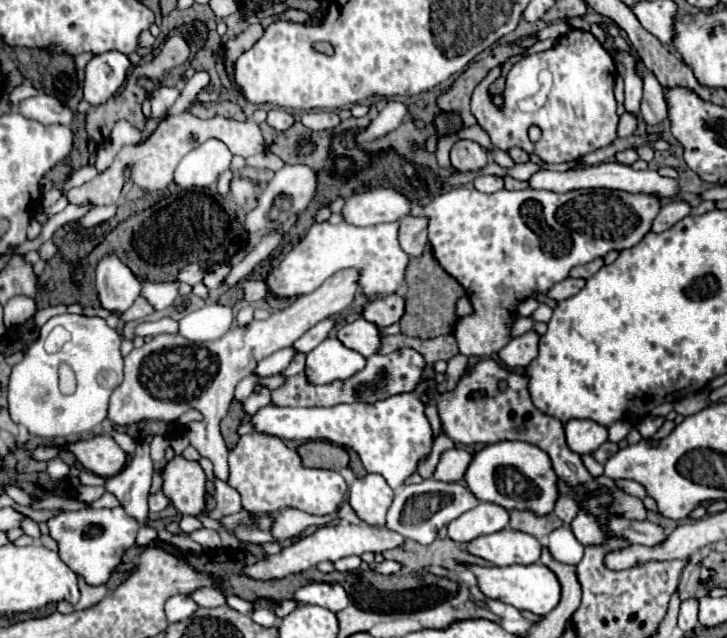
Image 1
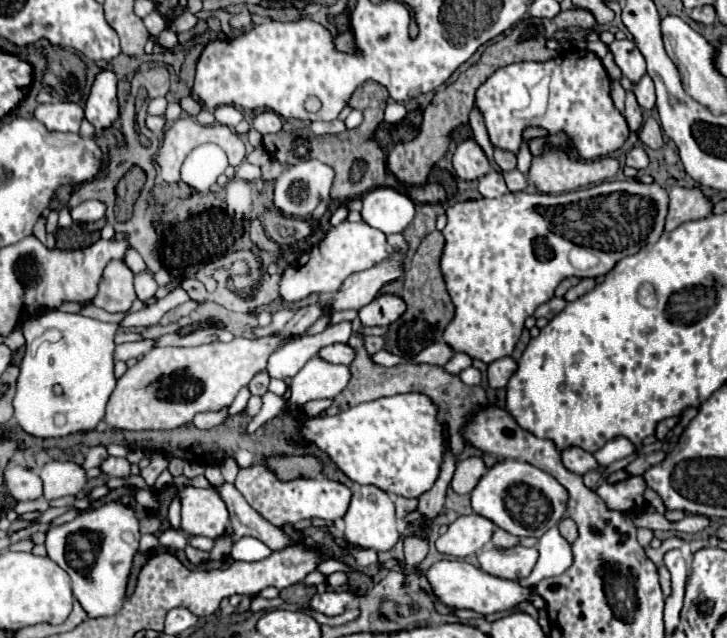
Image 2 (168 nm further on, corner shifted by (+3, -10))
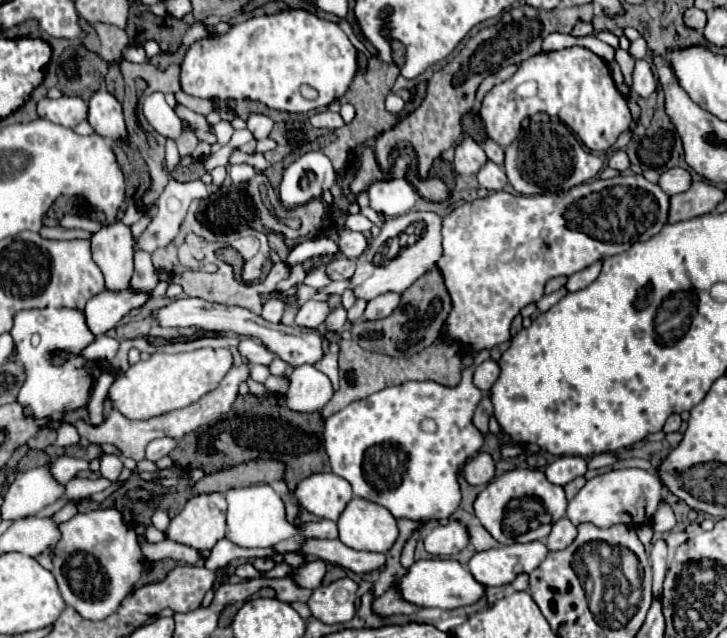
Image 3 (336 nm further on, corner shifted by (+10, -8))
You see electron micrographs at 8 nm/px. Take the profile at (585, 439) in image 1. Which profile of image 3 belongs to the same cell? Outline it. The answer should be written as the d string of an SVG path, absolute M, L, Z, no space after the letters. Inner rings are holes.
M560 456L556 458L556 462L552 462L544 474L546 478L556 484L556 486L566 486L568 482L572 482L578 476L584 476L586 472L586 460L580 456Z

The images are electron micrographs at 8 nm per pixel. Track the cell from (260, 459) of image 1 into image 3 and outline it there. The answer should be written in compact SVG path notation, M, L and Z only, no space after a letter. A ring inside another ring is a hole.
M312 474L296 488L300 506L320 518L334 522L340 518L352 496L352 486L336 474Z

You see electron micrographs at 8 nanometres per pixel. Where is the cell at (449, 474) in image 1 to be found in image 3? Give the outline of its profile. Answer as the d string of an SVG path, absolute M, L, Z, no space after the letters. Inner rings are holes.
M480 452L480 454L476 454L474 458L470 458L470 460L466 462L462 474L464 474L464 478L466 478L470 484L474 484L474 486L478 486L478 484L488 484L488 482L496 476L496 464L494 464L494 460L492 460L490 454Z

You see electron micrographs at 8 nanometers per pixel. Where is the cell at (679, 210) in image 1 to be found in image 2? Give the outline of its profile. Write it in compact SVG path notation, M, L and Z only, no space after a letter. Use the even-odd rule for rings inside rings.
M669 188L669 214L665 220L665 230L671 232L679 224L689 220L701 220L711 214L711 202L701 194L699 188Z

